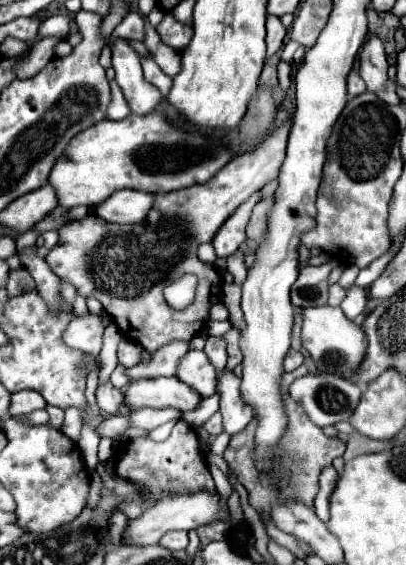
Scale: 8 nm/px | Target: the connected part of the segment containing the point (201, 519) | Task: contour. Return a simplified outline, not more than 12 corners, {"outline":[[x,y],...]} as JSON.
{"outline":[[219,491],[179,493],[129,523],[125,543],[153,545],[173,529],[231,523]]}

